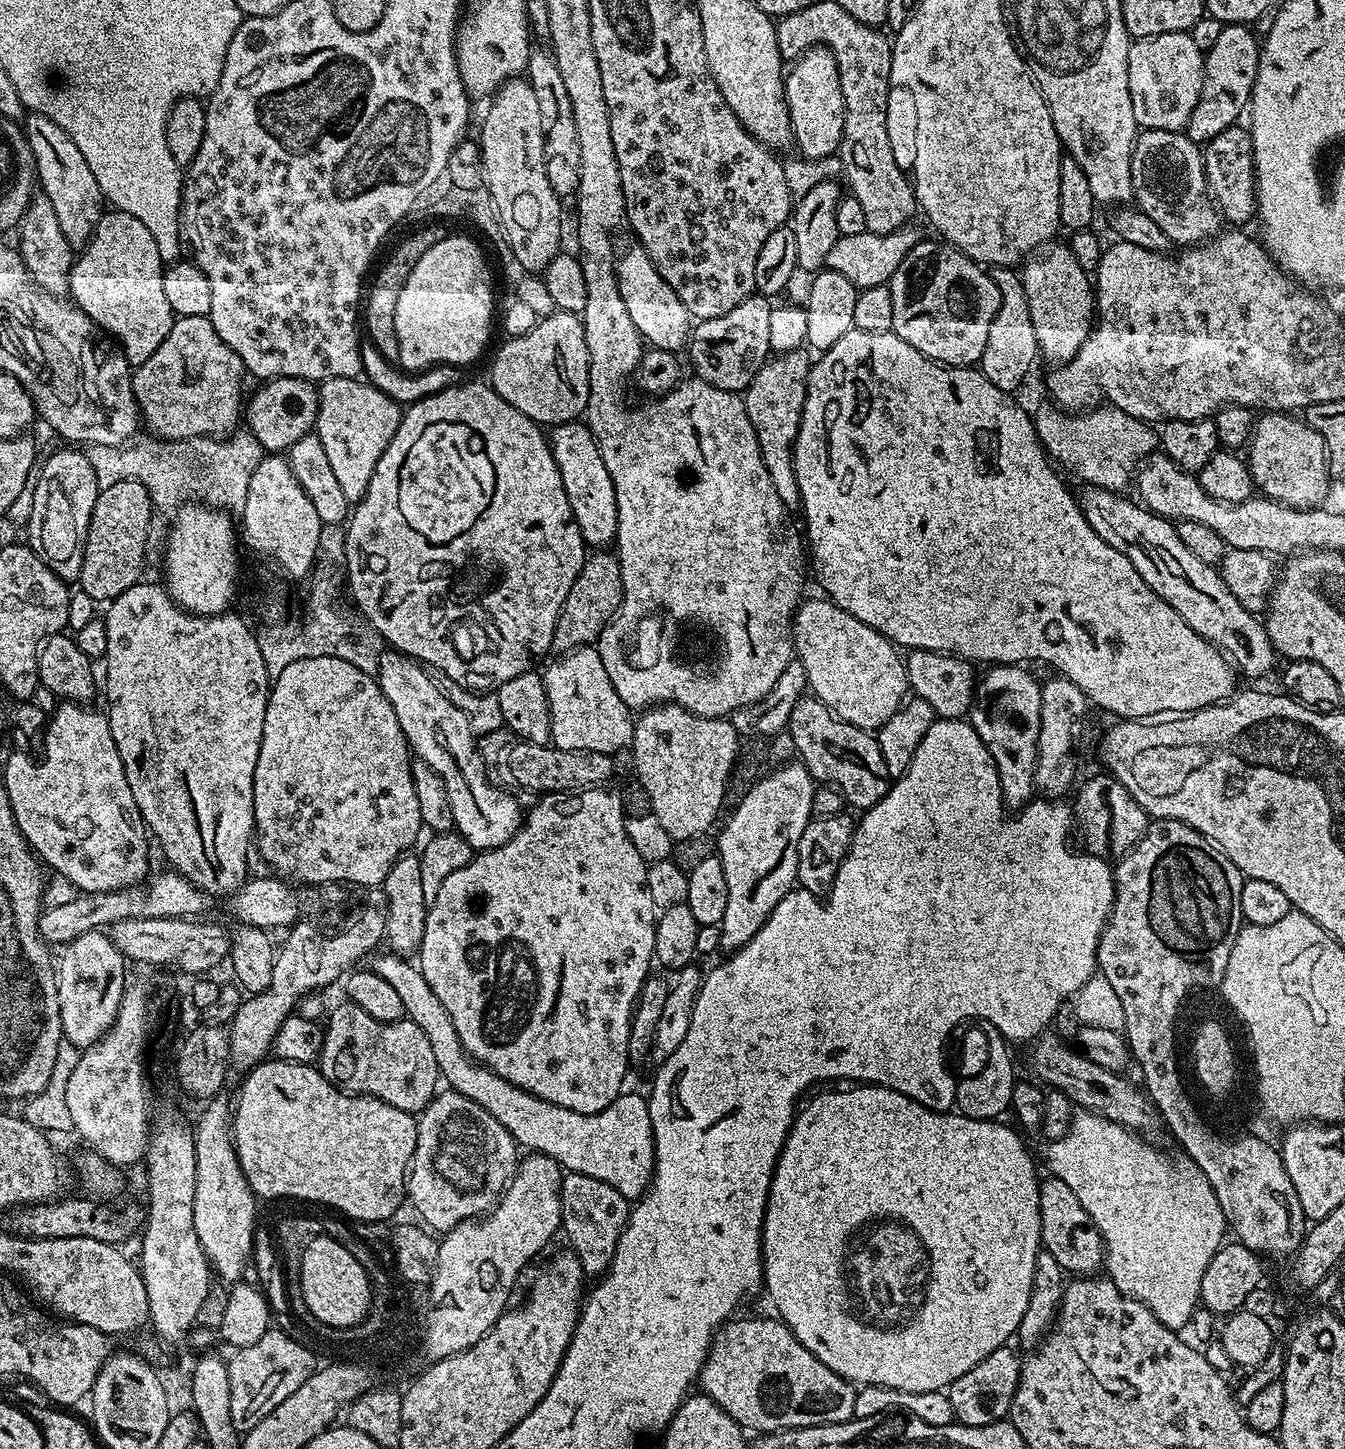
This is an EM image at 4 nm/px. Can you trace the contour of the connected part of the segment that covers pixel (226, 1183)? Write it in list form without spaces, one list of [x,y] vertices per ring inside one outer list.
[[[213,1098],[203,1105],[204,1108],[194,1120],[194,1154],[196,1155],[196,1177],[194,1178],[194,1230],[198,1230],[198,1242],[206,1254],[209,1265],[225,1285],[231,1286],[241,1279],[244,1267],[248,1268],[252,1255],[252,1240],[258,1227],[256,1204],[258,1198],[250,1190],[242,1174],[242,1166],[236,1157],[236,1141],[232,1138],[232,1118],[234,1108],[224,1098]]]

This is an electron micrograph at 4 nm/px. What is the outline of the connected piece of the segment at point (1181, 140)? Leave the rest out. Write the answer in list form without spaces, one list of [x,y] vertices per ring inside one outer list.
[[[1145,128],[1137,135],[1132,155],[1132,195],[1135,207],[1159,226],[1173,245],[1199,246],[1221,231],[1222,217],[1208,195],[1204,153],[1201,145],[1184,132]]]

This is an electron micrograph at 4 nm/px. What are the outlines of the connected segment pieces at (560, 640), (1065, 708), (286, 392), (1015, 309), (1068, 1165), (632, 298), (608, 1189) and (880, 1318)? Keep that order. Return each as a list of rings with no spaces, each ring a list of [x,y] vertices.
[[[593,551],[585,559],[578,578],[574,578],[574,586],[570,586],[570,594],[558,614],[558,622],[554,626],[552,652],[563,654],[572,652],[575,648],[595,645],[600,639],[600,632],[608,625],[616,609],[620,607],[623,597],[620,561],[611,551]]]
[[[1053,675],[1053,680],[1044,680],[1040,686],[1042,694],[1042,726],[1038,732],[1038,758],[1034,770],[1034,782],[1036,792],[1045,800],[1059,801],[1066,792],[1073,791],[1076,780],[1076,739],[1084,732],[1084,715],[1090,709],[1090,701],[1074,682],[1070,682],[1065,676]]]
[[[279,376],[277,380],[269,380],[259,385],[260,389],[253,394],[252,397],[247,397],[246,400],[246,428],[247,431],[252,432],[254,438],[261,444],[263,451],[268,454],[284,454],[288,449],[294,446],[294,442],[298,442],[298,438],[309,435],[316,427],[316,415],[318,414],[318,398],[320,397],[317,385],[311,380],[303,380],[302,378],[290,378],[289,376]]]
[[[996,266],[991,269],[990,275],[994,286],[998,286],[1000,305],[998,314],[994,314],[994,322],[990,322],[990,334],[986,334],[986,350],[982,350],[978,371],[990,378],[998,390],[1012,394],[1027,378],[1032,363],[1038,360],[1034,322],[1030,322],[1030,302],[1026,302],[1021,273],[1008,266]]]
[[[1080,1110],[1073,1115],[1062,1138],[1043,1145],[1047,1171],[1074,1190],[1074,1198],[1082,1202],[1082,1210],[1086,1210],[1094,1226],[1098,1226],[1104,1239],[1106,1275],[1127,1296],[1128,1276],[1202,1276],[1216,1251],[1225,1243],[1224,1232],[1229,1231],[1222,1206],[1218,1206],[1210,1182],[1206,1182],[1195,1162],[1187,1158],[1172,1161],[1148,1143],[1152,1142],[1113,1120]]]
[[[639,246],[626,249],[621,256],[619,253],[614,263],[618,294],[622,294],[622,302],[626,304],[626,310],[638,330],[640,339],[645,345],[679,353],[680,347],[683,349],[689,343],[694,317],[686,310],[686,306],[682,306],[678,294],[674,294],[670,286],[666,286],[648,255]]]
[[[569,1172],[561,1179],[560,1227],[562,1236],[568,1239],[567,1247],[578,1258],[585,1277],[592,1278],[593,1276],[593,1278],[599,1278],[607,1272],[610,1262],[616,1253],[618,1238],[622,1234],[624,1223],[628,1221],[629,1211],[629,1201],[625,1200],[622,1194],[618,1194],[618,1190],[614,1190],[614,1186],[610,1186],[598,1178],[590,1178],[586,1174]]]
[[[848,1086],[845,1092],[824,1092],[821,1096],[816,1096],[808,1105],[801,1107],[796,1113],[796,1119],[792,1122],[792,1129],[788,1131],[788,1137],[784,1143],[784,1148],[780,1151],[779,1158],[776,1159],[776,1169],[772,1175],[772,1185],[768,1195],[768,1205],[764,1215],[764,1225],[762,1226],[762,1246],[760,1254],[764,1261],[764,1274],[762,1277],[763,1287],[768,1287],[768,1296],[772,1299],[772,1304],[776,1307],[775,1315],[783,1320],[784,1324],[818,1362],[830,1366],[834,1374],[846,1378],[854,1386],[873,1384],[883,1388],[893,1388],[903,1392],[938,1392],[946,1390],[966,1370],[974,1370],[986,1354],[994,1354],[994,1350],[1005,1347],[1009,1343],[1008,1339],[1015,1337],[1020,1330],[1022,1314],[1026,1314],[1026,1302],[1030,1302],[1030,1286],[1034,1282],[1034,1262],[1042,1250],[1040,1243],[1040,1207],[1038,1206],[1038,1194],[1040,1193],[1041,1177],[1036,1176],[1036,1164],[1032,1161],[1032,1156],[1028,1153],[1028,1148],[1024,1145],[1024,1140],[1019,1136],[1021,1133],[1015,1127],[1007,1128],[996,1120],[975,1120],[963,1114],[951,1112],[935,1112],[918,1102],[914,1102],[906,1094],[895,1092],[889,1088],[879,1086]]]

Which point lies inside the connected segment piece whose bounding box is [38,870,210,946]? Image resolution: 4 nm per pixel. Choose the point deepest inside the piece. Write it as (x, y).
(170, 895)

